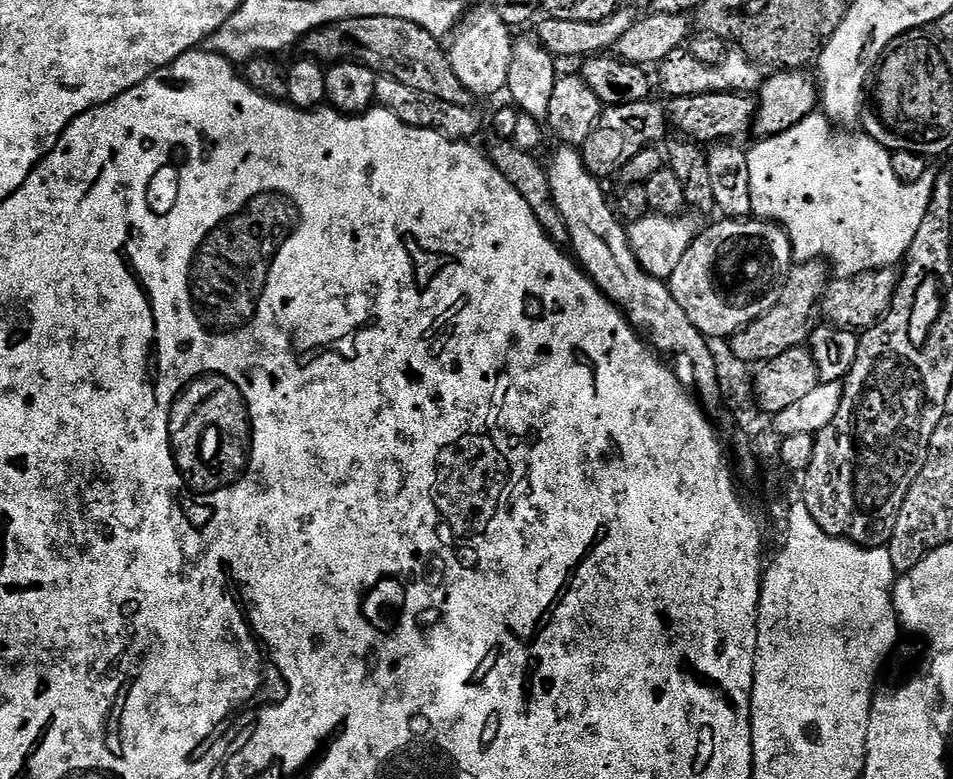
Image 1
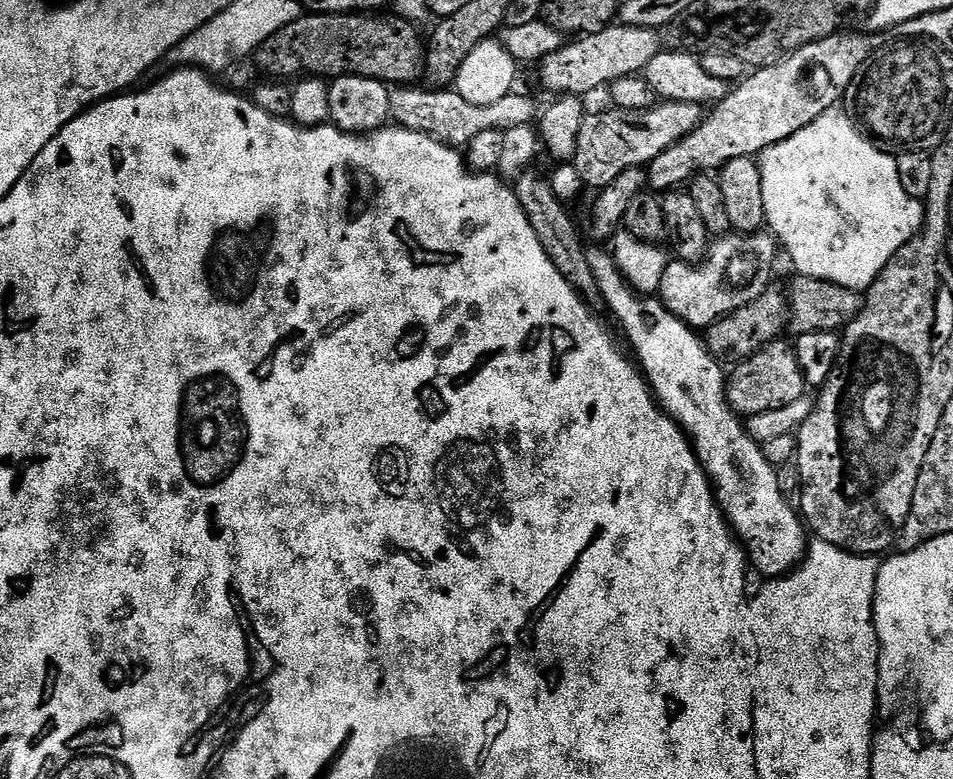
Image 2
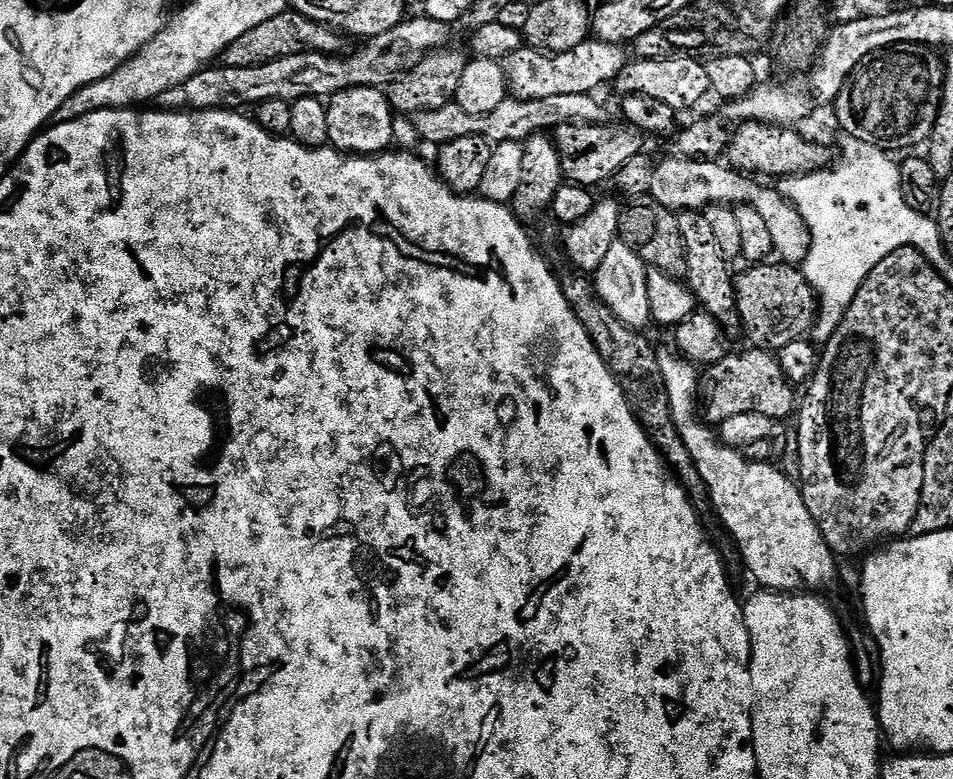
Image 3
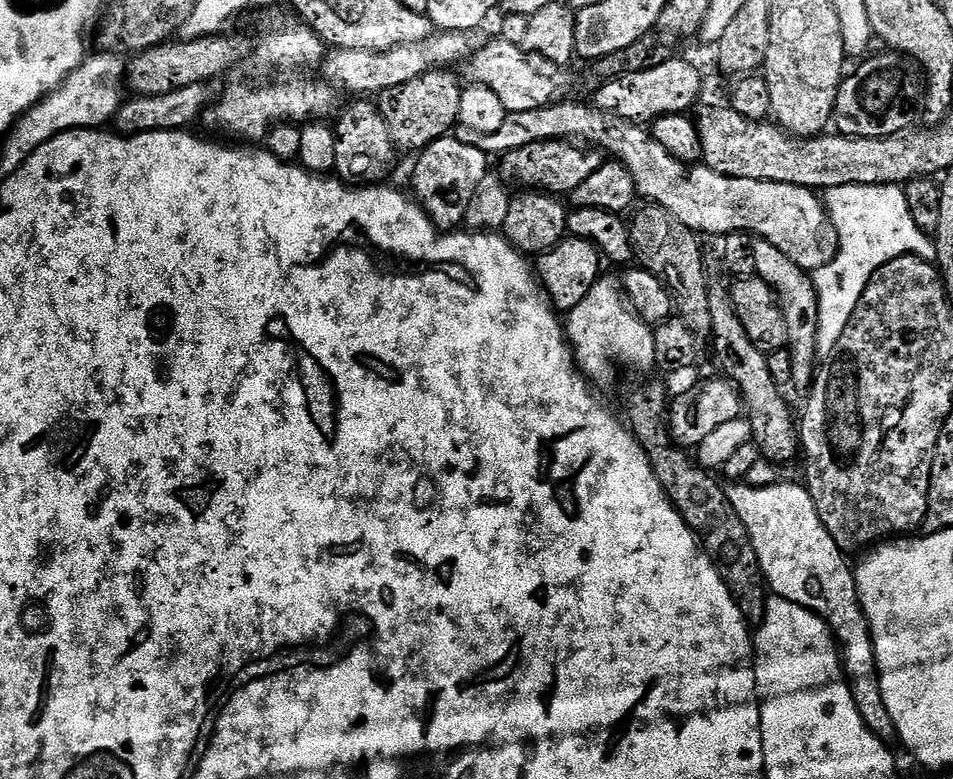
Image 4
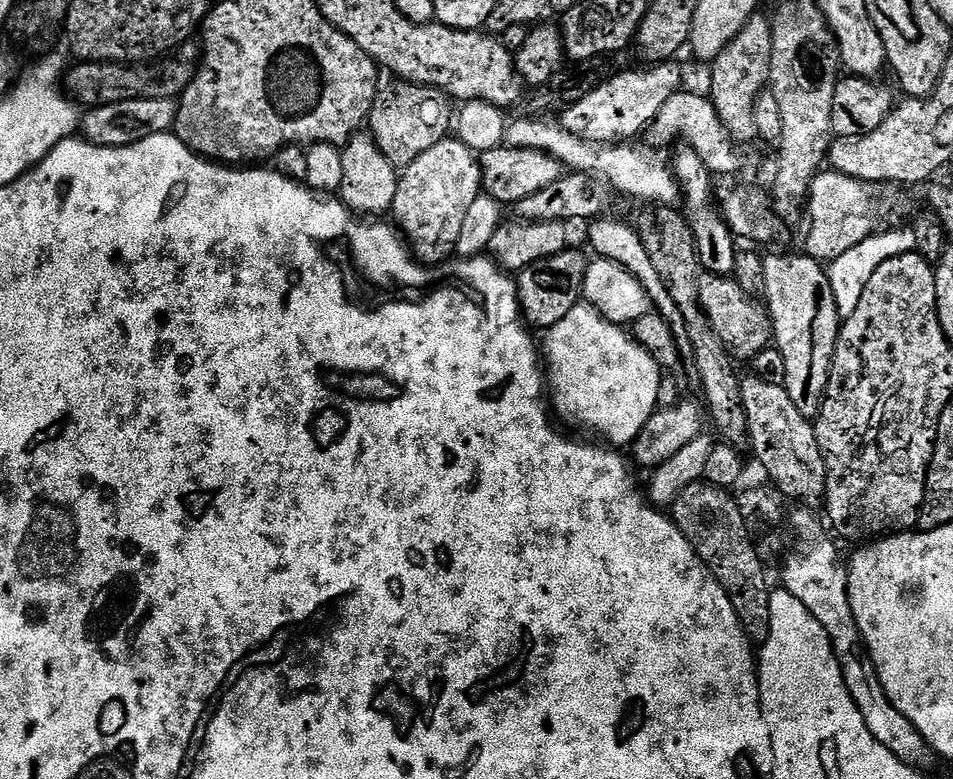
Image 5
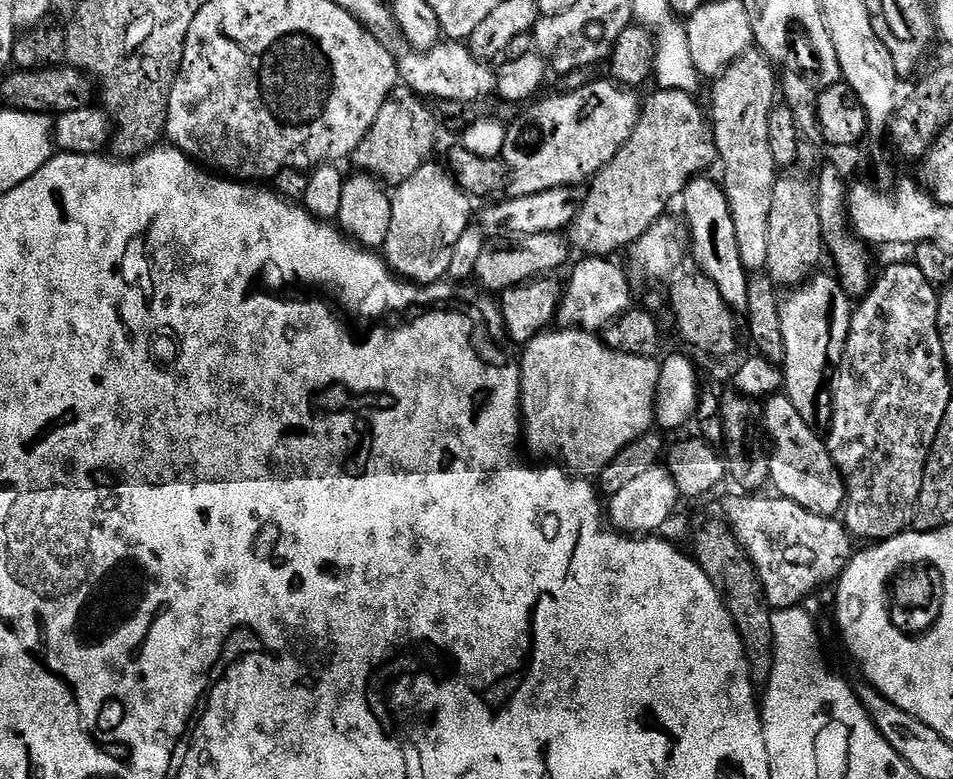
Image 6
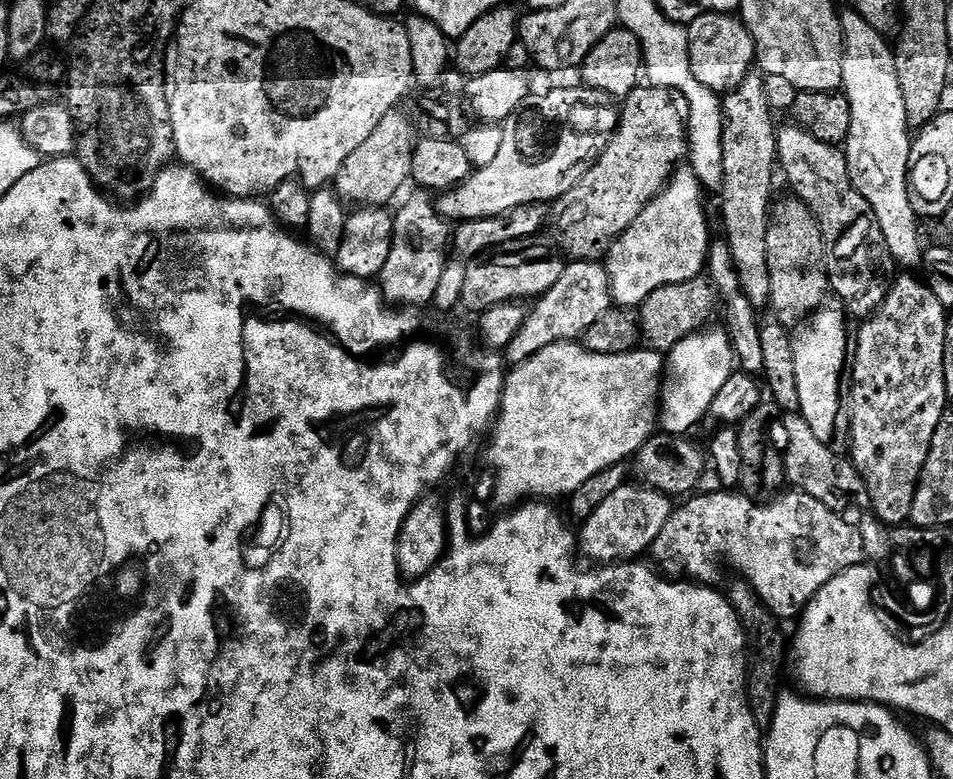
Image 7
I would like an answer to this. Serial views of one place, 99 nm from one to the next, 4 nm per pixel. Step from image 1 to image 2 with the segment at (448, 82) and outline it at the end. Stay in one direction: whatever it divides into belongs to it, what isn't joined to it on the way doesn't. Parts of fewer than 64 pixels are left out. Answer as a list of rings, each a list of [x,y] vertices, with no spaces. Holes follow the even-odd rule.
[[[317,12],[301,14],[297,20],[282,26],[276,34],[270,34],[266,42],[256,48],[254,61],[265,72],[268,78],[299,77],[301,74],[311,74],[316,78],[335,78],[337,76],[356,75],[368,79],[381,80],[388,86],[412,86],[416,79],[424,76],[425,41],[420,40],[416,33],[417,25],[411,20],[405,20],[399,14],[380,16],[384,14],[361,14],[358,12]]]

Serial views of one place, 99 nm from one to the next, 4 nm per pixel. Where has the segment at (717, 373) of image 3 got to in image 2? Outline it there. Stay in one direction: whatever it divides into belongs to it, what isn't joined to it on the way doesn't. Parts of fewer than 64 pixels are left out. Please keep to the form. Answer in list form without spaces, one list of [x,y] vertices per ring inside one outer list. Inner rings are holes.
[[[781,338],[756,352],[748,360],[741,360],[726,380],[728,404],[741,418],[754,414],[766,414],[766,410],[779,410],[781,406],[790,406],[798,398],[806,395],[806,385],[802,366],[798,364],[796,349],[787,339]]]

